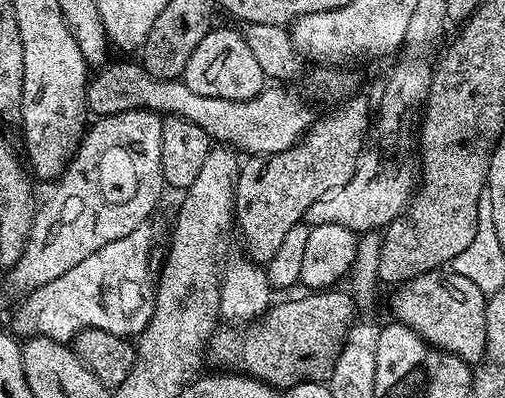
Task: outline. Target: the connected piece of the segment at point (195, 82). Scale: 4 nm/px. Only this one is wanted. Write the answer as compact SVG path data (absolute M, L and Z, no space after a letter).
M211 28L204 40L196 44L196 52L192 52L192 60L188 60L184 80L188 88L192 88L192 92L200 92L200 96L212 96L220 100L248 100L257 96L268 85L266 73L260 68L260 63L241 29Z

